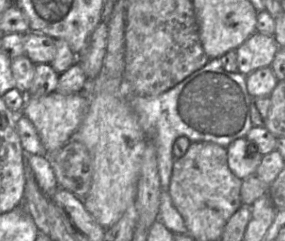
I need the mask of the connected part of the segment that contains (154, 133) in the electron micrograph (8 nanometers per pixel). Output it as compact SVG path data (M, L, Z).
M210 59L201 69L195 71L171 89L156 97L142 97L131 95L127 99L129 105L138 117L139 124L146 134L147 139L154 139L157 147L157 162L159 169L160 185L162 190L169 189L174 157L172 147L180 136L187 137L190 142L213 142L222 147L227 147L238 138L245 138L253 126L250 118L251 95L247 91L246 75L240 72L227 72L220 59Z

